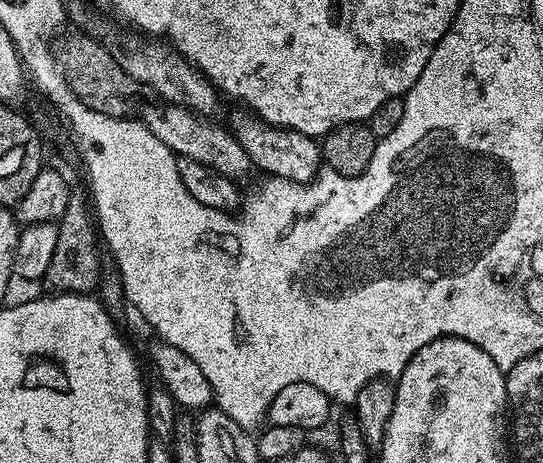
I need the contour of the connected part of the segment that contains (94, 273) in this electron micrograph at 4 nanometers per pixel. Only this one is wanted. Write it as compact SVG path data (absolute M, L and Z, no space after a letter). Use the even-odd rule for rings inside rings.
M70 191L67 210L61 215L57 224L58 245L54 257L47 268L44 283L49 283L57 294L89 294L101 283L101 266L103 263L102 245L99 243L99 228L94 217L85 209L85 200L77 193ZM97 242L99 245L97 245Z

